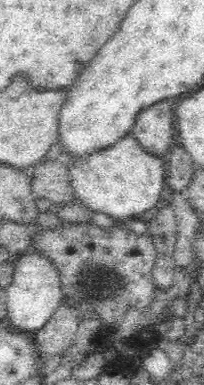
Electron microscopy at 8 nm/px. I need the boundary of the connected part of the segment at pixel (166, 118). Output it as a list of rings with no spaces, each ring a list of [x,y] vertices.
[[[162,98],[134,112],[129,132],[148,152],[162,156],[174,144],[171,110],[168,99]]]

